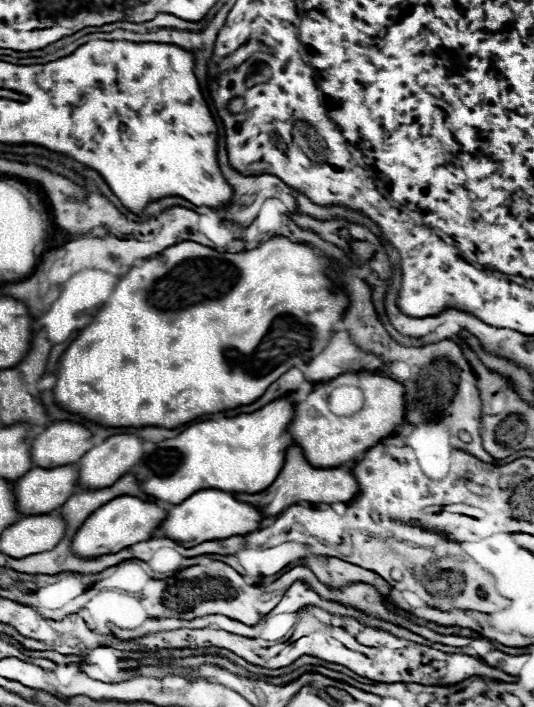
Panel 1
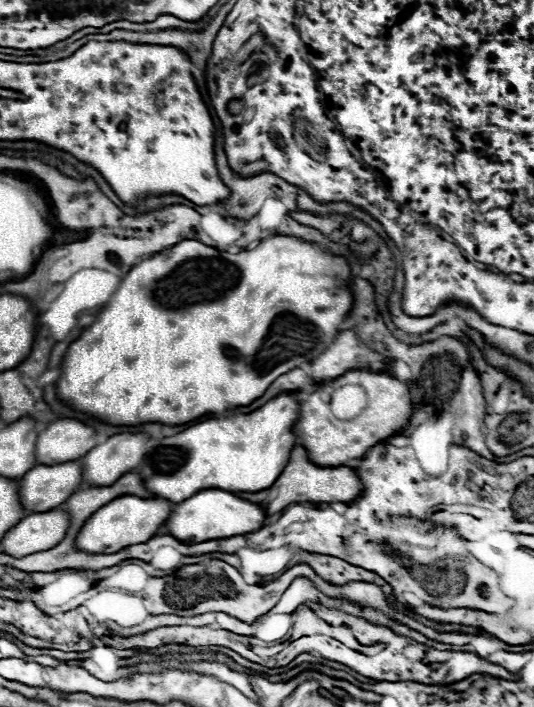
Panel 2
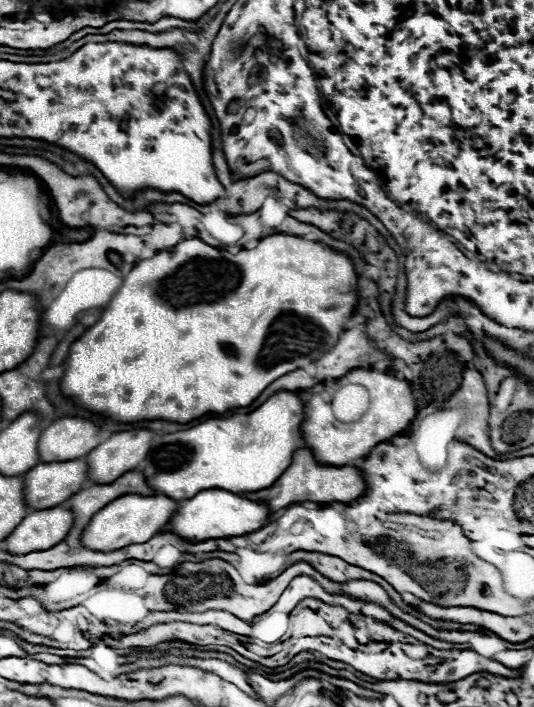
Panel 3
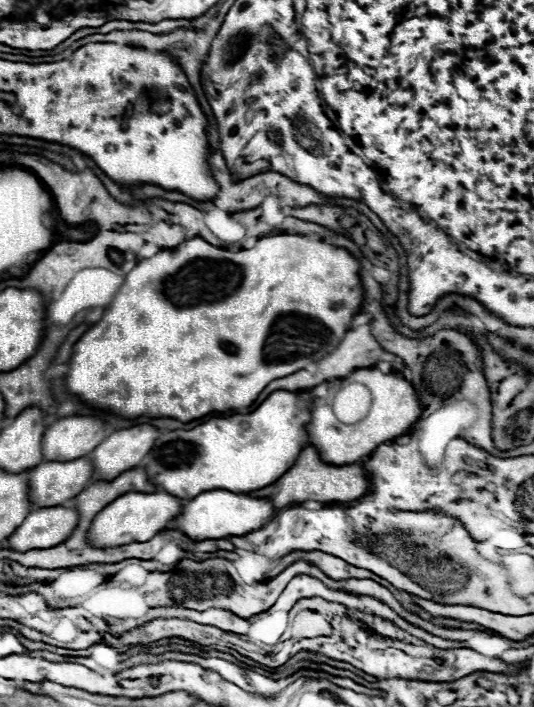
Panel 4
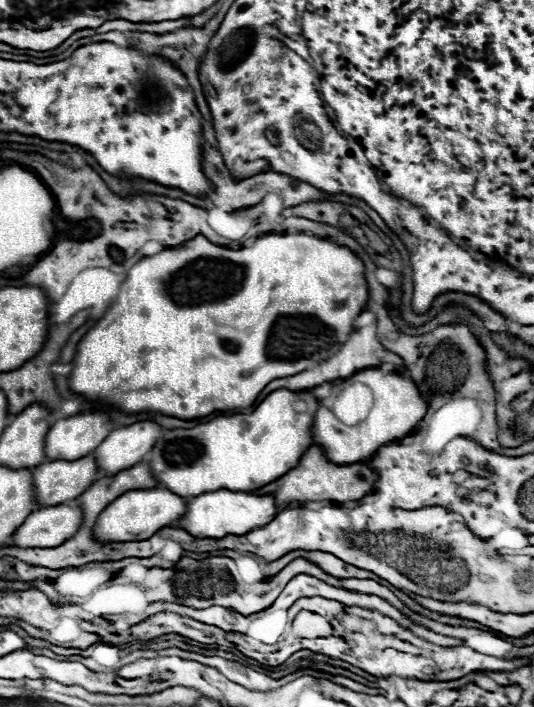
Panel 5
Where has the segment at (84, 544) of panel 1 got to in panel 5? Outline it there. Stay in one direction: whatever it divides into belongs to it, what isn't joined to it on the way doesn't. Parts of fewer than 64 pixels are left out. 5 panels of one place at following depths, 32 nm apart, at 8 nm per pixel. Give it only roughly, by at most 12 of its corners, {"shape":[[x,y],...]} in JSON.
{"shape":[[168,488],[118,496],[96,522],[96,540],[144,540],[184,516]]}

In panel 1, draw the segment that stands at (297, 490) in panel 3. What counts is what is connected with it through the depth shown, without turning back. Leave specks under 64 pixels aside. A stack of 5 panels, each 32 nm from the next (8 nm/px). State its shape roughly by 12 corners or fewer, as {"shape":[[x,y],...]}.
{"shape":[[292,446],[272,486],[234,494],[276,516],[298,502],[350,502],[350,468],[314,468]]}

